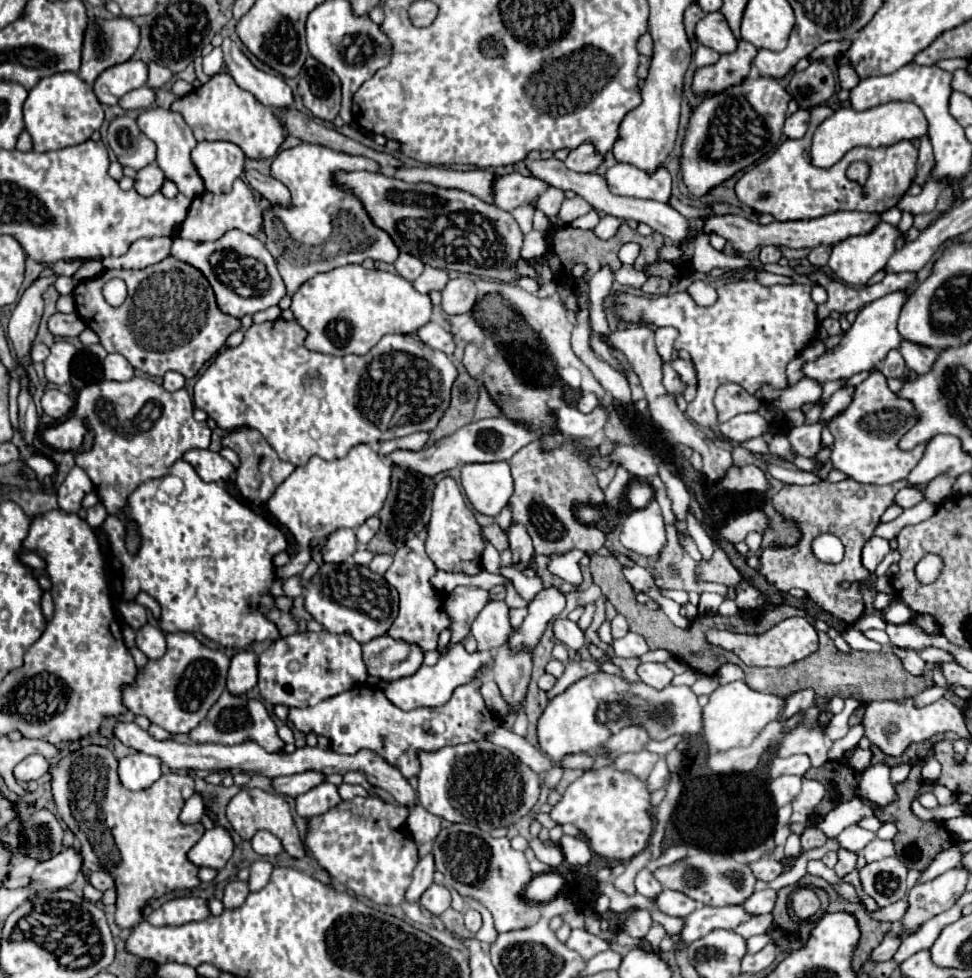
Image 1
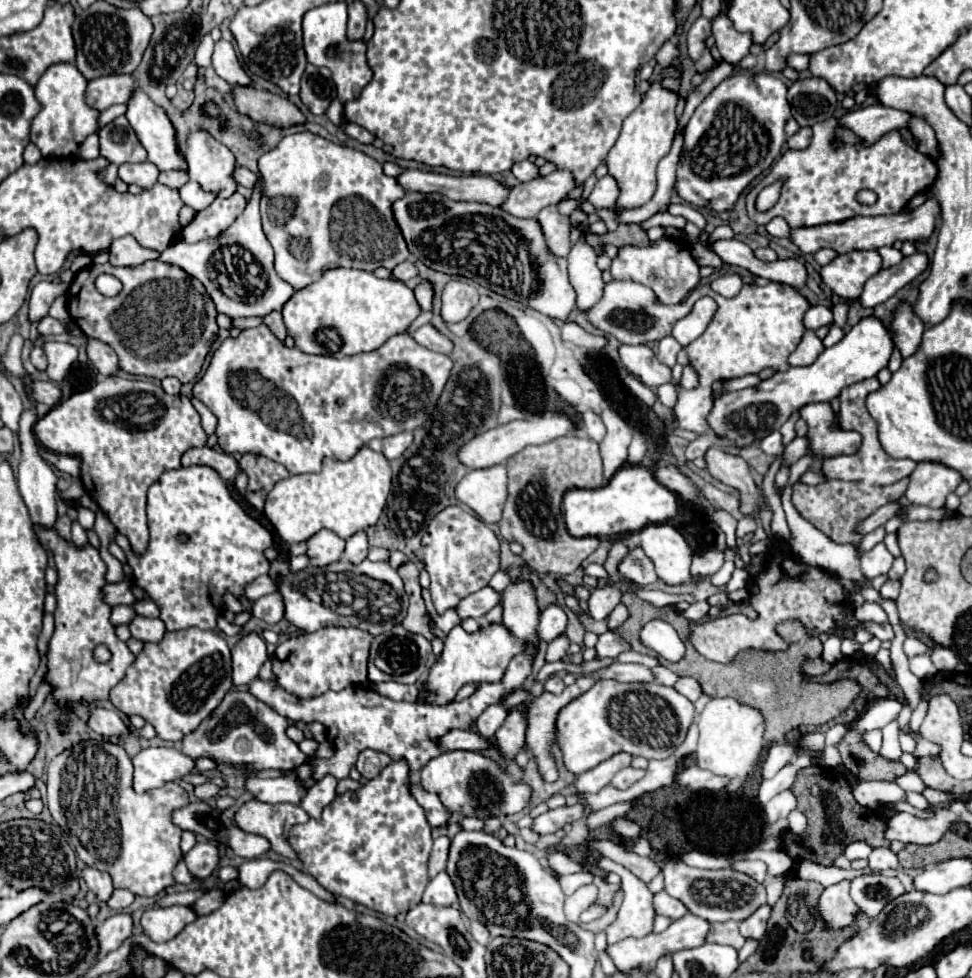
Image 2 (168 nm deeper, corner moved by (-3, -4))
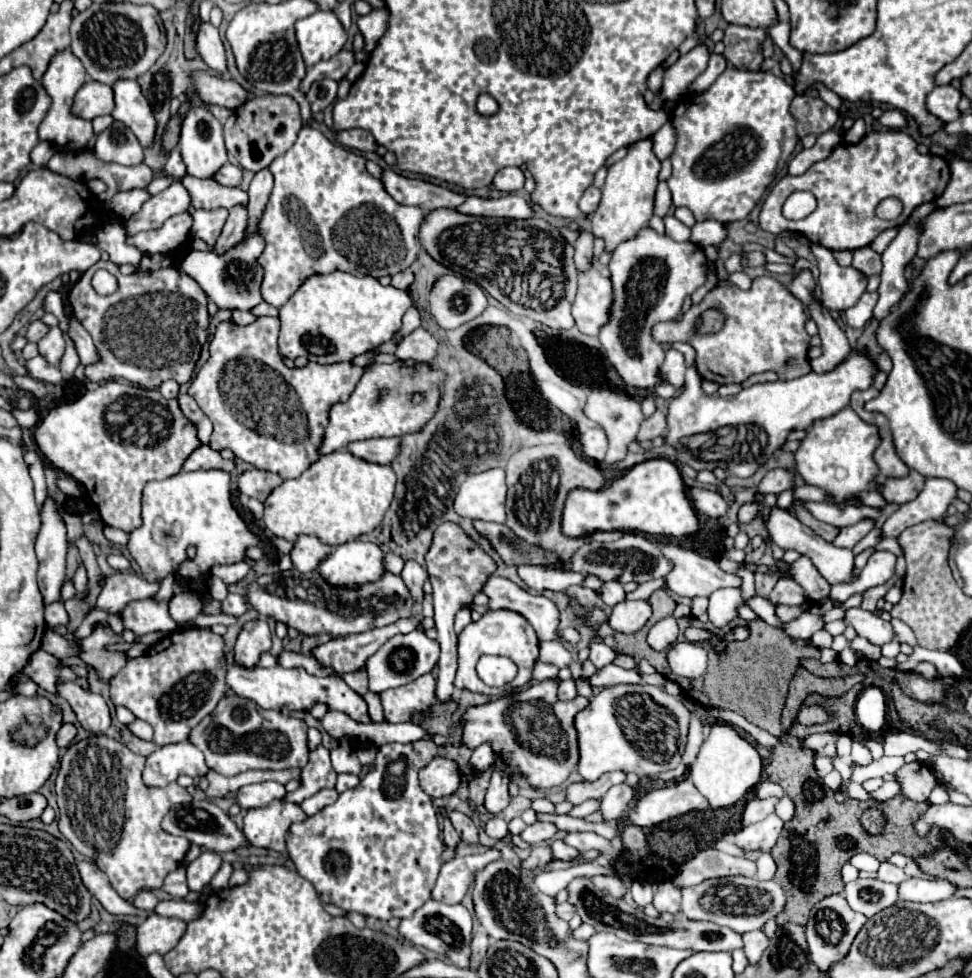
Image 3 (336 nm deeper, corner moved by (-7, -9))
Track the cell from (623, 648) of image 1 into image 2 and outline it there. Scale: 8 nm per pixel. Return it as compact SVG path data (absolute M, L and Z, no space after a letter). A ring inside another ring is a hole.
M604 632L598 636L598 644L596 644L596 660L602 658L616 658L620 652L628 650L630 646L626 646L626 642L622 642L622 638L618 638L618 634L614 632Z

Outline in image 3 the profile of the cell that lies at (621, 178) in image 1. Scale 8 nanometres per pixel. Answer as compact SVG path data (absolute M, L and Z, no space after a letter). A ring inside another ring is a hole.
M592 185L592 187L588 187L588 189L586 189L586 193L582 195L582 199L580 199L578 207L580 207L580 211L582 211L582 213L590 215L590 213L594 213L594 207L598 207L600 199L602 199L602 191L600 191L598 187L594 187L594 185Z

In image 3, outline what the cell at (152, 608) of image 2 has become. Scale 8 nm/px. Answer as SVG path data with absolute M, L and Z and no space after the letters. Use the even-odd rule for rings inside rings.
M184 591L184 593L178 593L178 595L174 595L174 597L170 599L168 611L170 611L170 617L172 617L174 621L178 621L178 623L190 621L190 619L194 619L196 615L200 615L200 611L202 611L202 601L196 597L196 593Z

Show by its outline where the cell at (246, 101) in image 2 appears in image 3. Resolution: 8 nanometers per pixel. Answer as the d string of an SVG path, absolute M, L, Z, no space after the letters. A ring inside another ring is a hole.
M194 73L192 79L194 79L194 93L198 95L198 99L210 105L234 109L242 107L242 103L246 103L248 99L254 99L254 95L244 87L240 87L234 79L214 77L210 73Z

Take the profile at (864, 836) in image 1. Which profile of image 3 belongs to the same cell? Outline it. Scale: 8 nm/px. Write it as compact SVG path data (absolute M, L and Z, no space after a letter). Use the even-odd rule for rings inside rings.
M858 853L858 855L854 855L852 859L850 859L850 863L856 867L856 869L860 869L860 871L878 871L878 859L876 857L872 857L872 855L868 855L868 853Z

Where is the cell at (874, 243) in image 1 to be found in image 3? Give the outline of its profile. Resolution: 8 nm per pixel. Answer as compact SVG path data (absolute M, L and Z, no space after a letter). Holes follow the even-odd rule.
M812 245L812 253L818 259L818 285L822 289L822 305L826 309L844 311L852 307L866 291L866 277L854 267L842 267L822 245Z

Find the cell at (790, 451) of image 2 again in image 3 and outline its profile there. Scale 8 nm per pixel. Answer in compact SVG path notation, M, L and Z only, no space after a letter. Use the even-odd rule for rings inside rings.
M772 469L758 485L758 493L782 493L794 487L794 473L788 469Z

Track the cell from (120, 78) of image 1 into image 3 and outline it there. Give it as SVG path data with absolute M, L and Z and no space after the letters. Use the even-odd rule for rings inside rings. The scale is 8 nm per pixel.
M86 81L76 93L72 111L82 119L110 115L110 111L114 111L114 89L98 81Z

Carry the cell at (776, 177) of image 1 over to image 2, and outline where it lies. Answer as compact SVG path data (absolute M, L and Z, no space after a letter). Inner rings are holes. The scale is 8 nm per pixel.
M836 118L818 122L818 126L812 126L812 130L814 136L810 146L804 150L788 150L786 154L782 154L772 166L770 174L746 196L748 216L756 224L768 224L772 218L782 216L790 224L790 228L810 228L830 222L844 222L854 216L900 214L908 200L912 200L916 194L926 192L938 176L938 166L934 170L936 162L930 156L920 154L916 148L908 146L898 130L884 134L870 146L858 140L858 154L852 154L856 150L856 136L850 130L842 128ZM782 176L786 176L788 180L780 190L778 202L766 212L756 210L756 198L760 190L764 190L768 184L774 184ZM860 190L876 192L878 202L874 206L860 204L856 200L856 194Z

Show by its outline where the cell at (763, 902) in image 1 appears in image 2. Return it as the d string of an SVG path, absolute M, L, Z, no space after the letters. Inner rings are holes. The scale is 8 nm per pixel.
M770 906L758 908L750 918L740 922L740 934L746 940L760 940L766 932L766 922L770 918Z

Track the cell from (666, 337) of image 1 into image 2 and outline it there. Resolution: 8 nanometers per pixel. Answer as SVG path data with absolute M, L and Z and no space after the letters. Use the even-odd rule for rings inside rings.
M666 336L666 338L662 338L660 342L658 342L658 352L656 352L656 356L658 356L658 360L662 362L662 364L666 364L666 366L674 366L676 364L676 354L682 350L682 346L672 338L672 336Z

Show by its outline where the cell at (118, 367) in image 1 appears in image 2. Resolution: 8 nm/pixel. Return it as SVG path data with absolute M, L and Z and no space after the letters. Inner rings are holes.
M88 338L84 348L86 348L90 362L96 366L96 370L100 374L112 376L118 372L118 358L116 358L114 350L110 350L110 346L106 346L104 342L100 342L96 338Z

